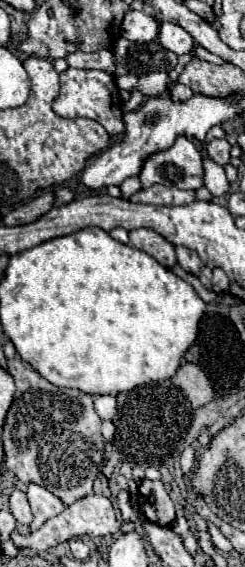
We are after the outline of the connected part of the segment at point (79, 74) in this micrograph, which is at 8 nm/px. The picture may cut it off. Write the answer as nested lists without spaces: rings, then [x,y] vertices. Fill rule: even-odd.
[[[69,68],[67,72],[61,72],[61,92],[59,96],[53,100],[51,104],[53,112],[57,116],[65,118],[91,118],[97,120],[111,136],[117,136],[125,130],[123,124],[123,116],[121,116],[121,98],[119,98],[119,90],[117,84],[113,80],[111,74],[103,72],[103,70],[77,70],[77,68]],[[113,96],[115,96],[115,106],[113,106]]]

